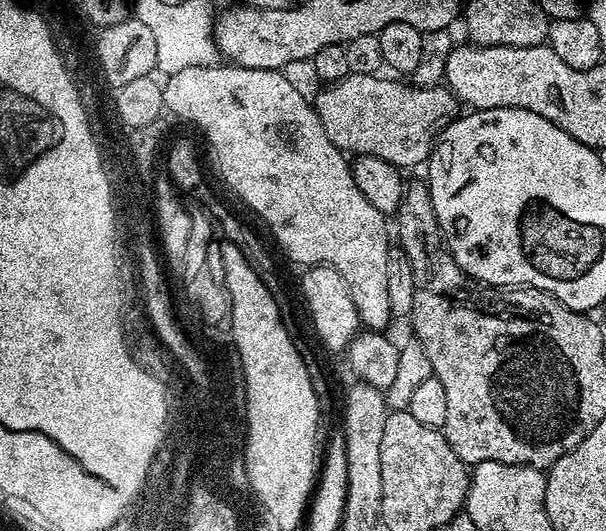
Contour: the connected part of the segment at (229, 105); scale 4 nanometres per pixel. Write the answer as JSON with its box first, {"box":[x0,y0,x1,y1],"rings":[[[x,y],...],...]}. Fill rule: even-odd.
{"box":[164,62,394,330],"rings":[[[220,62],[190,66],[167,77],[164,106],[169,113],[197,124],[204,131],[221,178],[254,215],[264,219],[285,254],[300,266],[328,264],[338,270],[350,290],[350,298],[354,298],[361,325],[368,330],[387,329],[394,317],[386,287],[390,228],[384,225],[385,213],[374,210],[366,194],[358,190],[349,157],[326,138],[326,130],[322,130],[309,97],[307,100],[284,75],[274,68],[237,68]]]}

